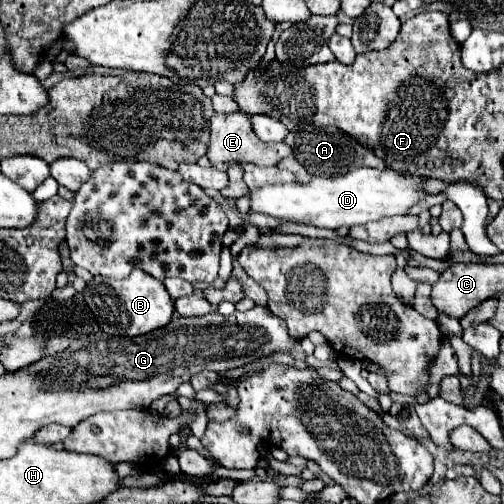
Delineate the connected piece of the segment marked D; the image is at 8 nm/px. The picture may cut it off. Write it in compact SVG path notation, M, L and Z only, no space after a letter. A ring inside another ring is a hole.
M361 167L343 177L325 179L313 177L311 183L283 183L265 185L251 193L251 211L267 213L279 219L289 219L297 223L311 223L317 227L337 229L341 225L355 227L369 221L379 221L391 215L407 215L413 205L423 201L429 193L425 191L425 181L419 175L405 175L393 169L371 169Z

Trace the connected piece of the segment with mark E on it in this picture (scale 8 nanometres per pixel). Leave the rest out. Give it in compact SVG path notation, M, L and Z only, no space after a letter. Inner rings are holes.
M215 113L215 117L211 119L211 145L207 151L209 161L213 163L215 169L219 171L227 171L231 165L235 163L253 163L259 167L273 167L277 165L281 159L289 157L293 151L287 143L263 143L257 139L257 135L251 129L251 121L249 115L245 113L231 113L231 115L223 115L223 113Z

